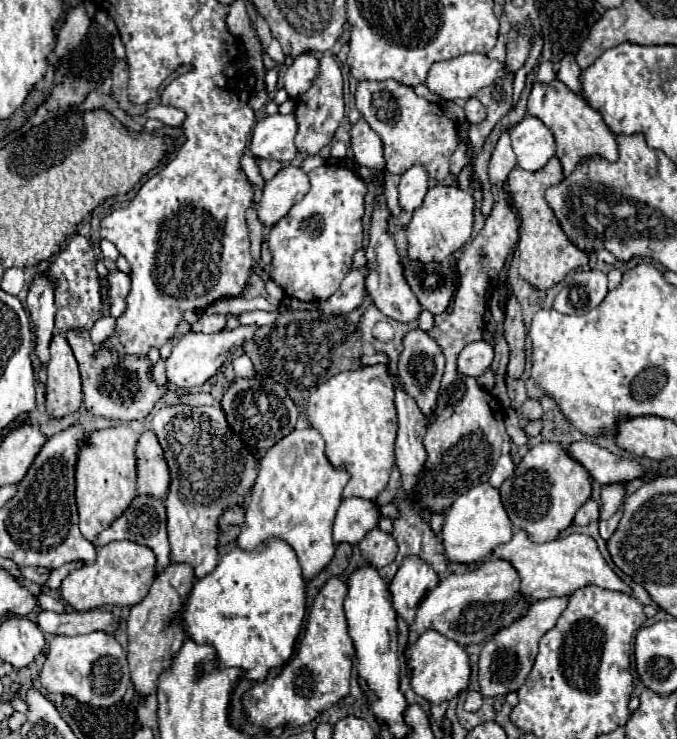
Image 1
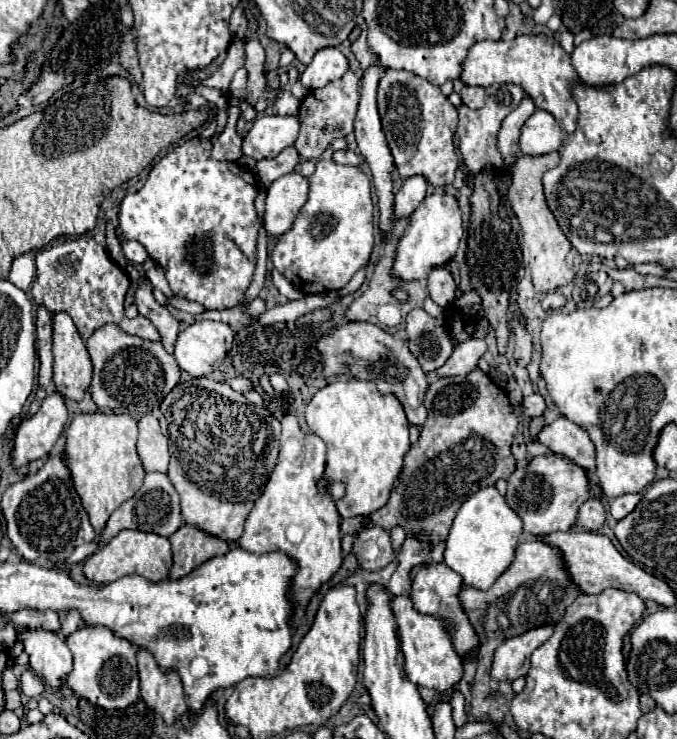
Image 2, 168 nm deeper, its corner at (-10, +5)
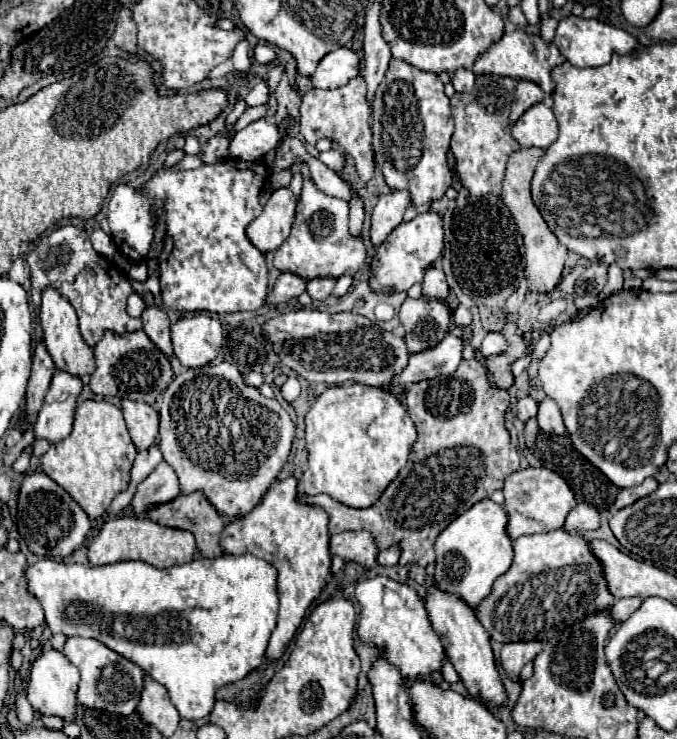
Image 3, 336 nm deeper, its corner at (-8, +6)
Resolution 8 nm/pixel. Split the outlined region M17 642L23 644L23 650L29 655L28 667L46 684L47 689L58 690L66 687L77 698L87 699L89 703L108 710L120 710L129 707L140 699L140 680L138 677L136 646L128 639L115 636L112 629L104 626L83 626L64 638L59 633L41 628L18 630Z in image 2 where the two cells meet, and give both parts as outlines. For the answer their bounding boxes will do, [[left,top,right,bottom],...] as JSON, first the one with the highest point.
[[64,626,140,710],[17,628,72,690]]

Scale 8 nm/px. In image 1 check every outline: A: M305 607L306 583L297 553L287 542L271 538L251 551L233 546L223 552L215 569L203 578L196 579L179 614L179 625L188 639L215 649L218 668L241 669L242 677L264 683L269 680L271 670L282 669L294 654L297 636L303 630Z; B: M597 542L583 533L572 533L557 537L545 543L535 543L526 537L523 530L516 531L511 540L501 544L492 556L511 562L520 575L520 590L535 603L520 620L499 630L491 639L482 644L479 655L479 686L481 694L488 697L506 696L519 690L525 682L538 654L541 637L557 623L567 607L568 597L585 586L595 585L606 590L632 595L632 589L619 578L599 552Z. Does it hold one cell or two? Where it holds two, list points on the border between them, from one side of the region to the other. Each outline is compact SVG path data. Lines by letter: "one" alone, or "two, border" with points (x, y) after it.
A: one
B: two, border (567, 597), (553, 596), (535, 601)

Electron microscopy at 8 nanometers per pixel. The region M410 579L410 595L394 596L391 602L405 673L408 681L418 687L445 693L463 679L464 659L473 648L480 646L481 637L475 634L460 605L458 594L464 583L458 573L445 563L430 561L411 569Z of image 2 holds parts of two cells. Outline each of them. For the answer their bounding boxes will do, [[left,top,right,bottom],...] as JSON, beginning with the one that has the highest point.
[[410,562,481,658],[391,596,464,693]]

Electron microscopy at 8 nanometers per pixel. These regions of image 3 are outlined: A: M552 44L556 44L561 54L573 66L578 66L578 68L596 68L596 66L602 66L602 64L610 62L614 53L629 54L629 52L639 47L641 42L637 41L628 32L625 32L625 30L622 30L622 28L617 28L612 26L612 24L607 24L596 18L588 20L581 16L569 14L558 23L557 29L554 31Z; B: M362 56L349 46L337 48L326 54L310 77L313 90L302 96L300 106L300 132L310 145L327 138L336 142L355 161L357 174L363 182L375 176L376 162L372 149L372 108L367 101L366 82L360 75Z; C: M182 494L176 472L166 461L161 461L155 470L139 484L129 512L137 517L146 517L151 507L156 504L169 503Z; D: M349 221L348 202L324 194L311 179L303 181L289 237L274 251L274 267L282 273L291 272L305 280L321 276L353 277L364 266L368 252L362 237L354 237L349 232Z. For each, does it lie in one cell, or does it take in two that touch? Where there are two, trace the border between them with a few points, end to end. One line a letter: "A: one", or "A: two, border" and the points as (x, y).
A: one
B: two, border (359, 75), (352, 77), (346, 83), (337, 87), (314, 88)
C: one
D: one

